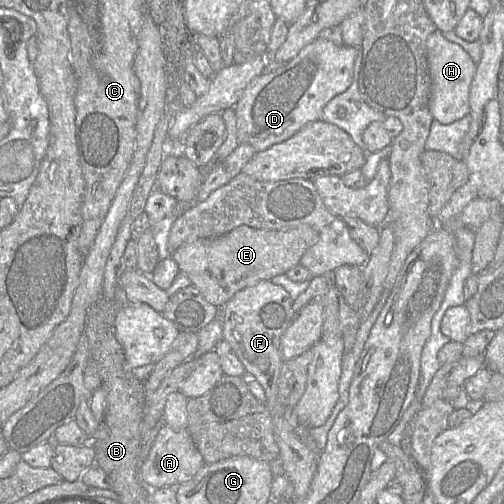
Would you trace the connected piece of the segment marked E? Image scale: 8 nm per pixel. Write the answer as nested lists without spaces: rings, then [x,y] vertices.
[[[307,224],[287,230],[263,230],[242,225],[219,237],[187,242],[177,248],[171,257],[178,264],[180,272],[183,272],[190,279],[203,297],[216,307],[221,307],[225,306],[238,291],[245,287],[261,280],[271,280],[297,266],[304,253],[317,241],[317,231]]]

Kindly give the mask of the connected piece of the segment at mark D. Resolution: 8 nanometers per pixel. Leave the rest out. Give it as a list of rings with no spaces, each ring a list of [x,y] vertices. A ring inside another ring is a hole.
[[[317,38],[305,46],[292,60],[279,69],[265,70],[255,77],[244,90],[234,109],[237,115],[237,135],[240,143],[250,144],[257,152],[281,143],[306,124],[320,120],[323,108],[336,95],[348,89],[353,80],[353,69],[359,47],[336,45],[331,41]]]

